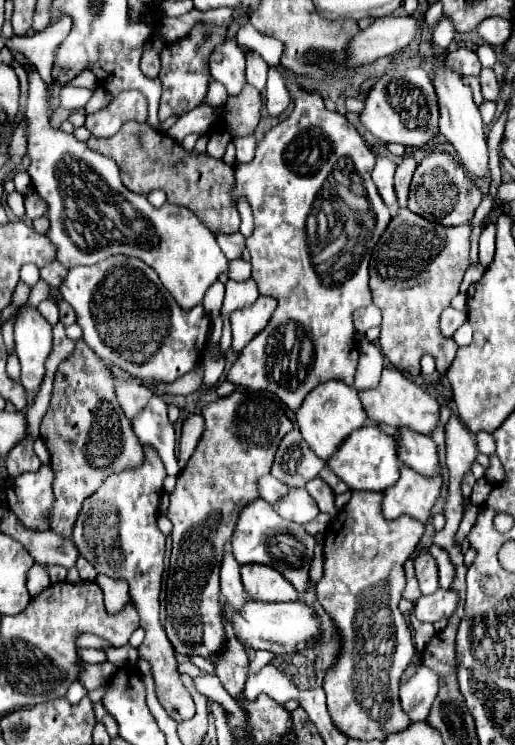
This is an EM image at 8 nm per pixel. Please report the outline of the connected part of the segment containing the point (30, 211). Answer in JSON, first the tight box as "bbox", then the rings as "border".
{"bbox":[25,192,47,220],"border":[[[29,192],[29,194],[25,194],[25,210],[27,210],[25,216],[35,220],[39,216],[45,216],[47,206],[45,206],[45,200],[41,200],[41,196],[37,192]]]}

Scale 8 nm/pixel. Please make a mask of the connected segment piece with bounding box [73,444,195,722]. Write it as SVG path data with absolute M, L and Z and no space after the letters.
M143 444L143 454L145 458L141 466L109 474L109 480L103 480L99 490L85 498L73 526L73 542L77 544L81 556L87 558L97 572L111 578L125 578L129 582L129 594L139 610L141 628L145 630L145 640L139 646L141 660L147 660L153 666L153 678L161 706L173 720L183 722L193 718L195 704L187 688L181 684L173 646L169 644L159 622L159 590L163 574L165 536L157 528L157 516L161 500L159 492L167 472L155 448Z

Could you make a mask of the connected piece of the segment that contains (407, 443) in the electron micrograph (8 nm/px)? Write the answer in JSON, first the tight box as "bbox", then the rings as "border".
{"bbox":[397,428,441,478],"border":[[[403,428],[397,444],[399,444],[399,458],[405,466],[417,470],[419,474],[427,478],[441,476],[437,444],[433,442],[431,436],[417,434],[413,430]]]}

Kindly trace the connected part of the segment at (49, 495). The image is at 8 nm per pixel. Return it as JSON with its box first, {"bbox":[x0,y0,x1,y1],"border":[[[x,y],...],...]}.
{"bbox":[7,466,53,532],"border":[[[41,466],[33,474],[21,474],[7,480],[7,504],[19,522],[37,532],[51,530],[49,516],[53,508],[53,470],[51,466]]]}

